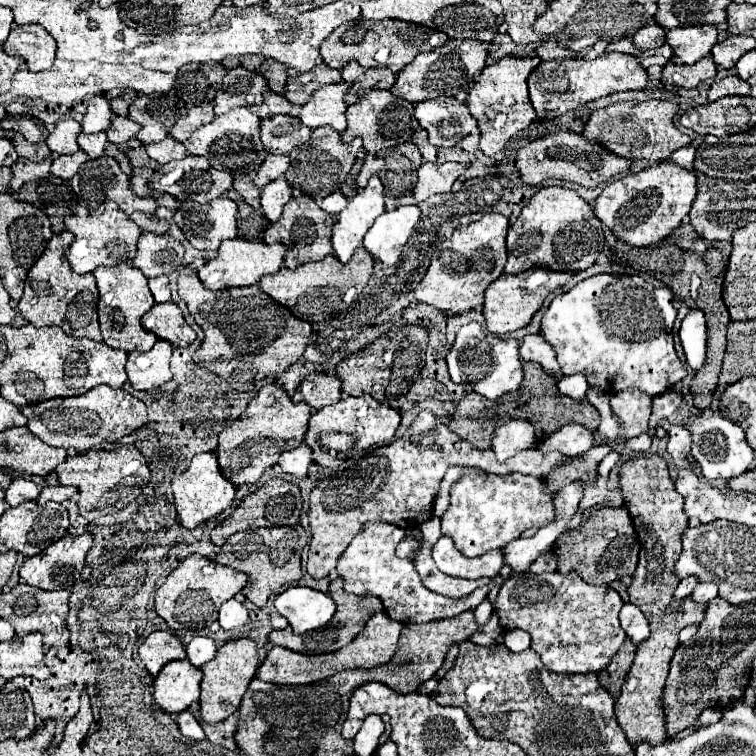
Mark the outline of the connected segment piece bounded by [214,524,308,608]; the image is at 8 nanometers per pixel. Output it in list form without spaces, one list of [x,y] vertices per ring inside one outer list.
[[[300,524],[296,528],[288,528],[288,526],[252,528],[252,530],[232,534],[226,540],[226,544],[220,548],[220,552],[216,554],[214,562],[248,574],[248,584],[242,588],[242,594],[254,606],[264,608],[272,592],[276,592],[280,586],[288,584],[288,582],[302,578],[300,554],[302,554],[302,548],[306,546],[306,542],[308,542],[308,538]]]

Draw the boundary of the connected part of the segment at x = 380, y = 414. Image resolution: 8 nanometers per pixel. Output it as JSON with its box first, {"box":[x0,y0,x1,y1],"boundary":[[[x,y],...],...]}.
{"box":[304,394,400,466],"boundary":[[[370,394],[356,396],[356,398],[348,396],[346,400],[342,398],[338,404],[322,408],[310,416],[308,430],[304,434],[304,444],[312,448],[312,460],[320,466],[326,466],[326,450],[322,450],[318,444],[318,438],[322,434],[330,434],[330,432],[352,434],[356,438],[356,450],[366,450],[366,448],[372,448],[376,444],[390,444],[394,440],[398,424],[400,424],[400,412],[394,408],[380,406]]]}

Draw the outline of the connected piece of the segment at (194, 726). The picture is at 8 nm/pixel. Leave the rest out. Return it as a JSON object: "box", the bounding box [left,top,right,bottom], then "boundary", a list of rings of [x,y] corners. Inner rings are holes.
{"box":[176,712,206,740],"boundary":[[[180,712],[178,716],[176,716],[176,724],[178,724],[178,730],[184,734],[184,736],[188,736],[188,738],[192,738],[192,740],[206,740],[206,734],[204,734],[204,730],[202,730],[202,726],[198,724],[198,720],[192,716],[192,712]]]}

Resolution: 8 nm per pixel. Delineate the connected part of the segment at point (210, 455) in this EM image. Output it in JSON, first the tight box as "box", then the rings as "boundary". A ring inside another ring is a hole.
{"box":[172,452,236,528],"boundary":[[[202,452],[196,454],[190,462],[190,468],[176,476],[172,480],[172,492],[174,492],[174,504],[176,504],[176,518],[178,524],[184,528],[196,528],[202,522],[222,514],[226,508],[232,506],[234,494],[236,494],[236,486],[232,486],[232,482],[228,482],[218,464],[216,464],[216,454],[214,452]]]}

